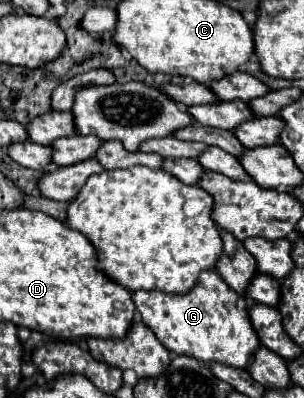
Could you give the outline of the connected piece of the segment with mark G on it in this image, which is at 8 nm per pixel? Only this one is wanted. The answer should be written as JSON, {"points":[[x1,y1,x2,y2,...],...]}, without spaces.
{"points":[[202,271,188,293,170,295,164,291,134,291,132,301,140,319,154,331,158,341,178,355,192,355,200,363,226,363,244,369,260,347,252,323,248,323,248,303,244,295,232,291,216,271]]}

